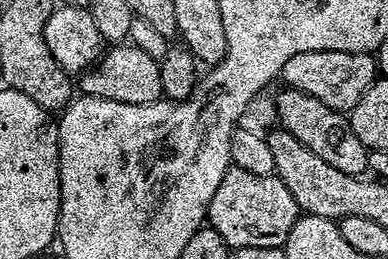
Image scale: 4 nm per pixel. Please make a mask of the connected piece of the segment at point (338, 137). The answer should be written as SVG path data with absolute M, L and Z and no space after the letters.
M282 87L282 92L277 96L277 121L282 128L286 128L293 137L311 154L323 158L327 166L335 166L335 170L343 170L343 174L360 176L367 169L367 158L370 149L359 142L355 130L351 130L351 122L344 112L336 112L331 106L319 102L319 98L311 98L311 94L303 94L303 90Z

